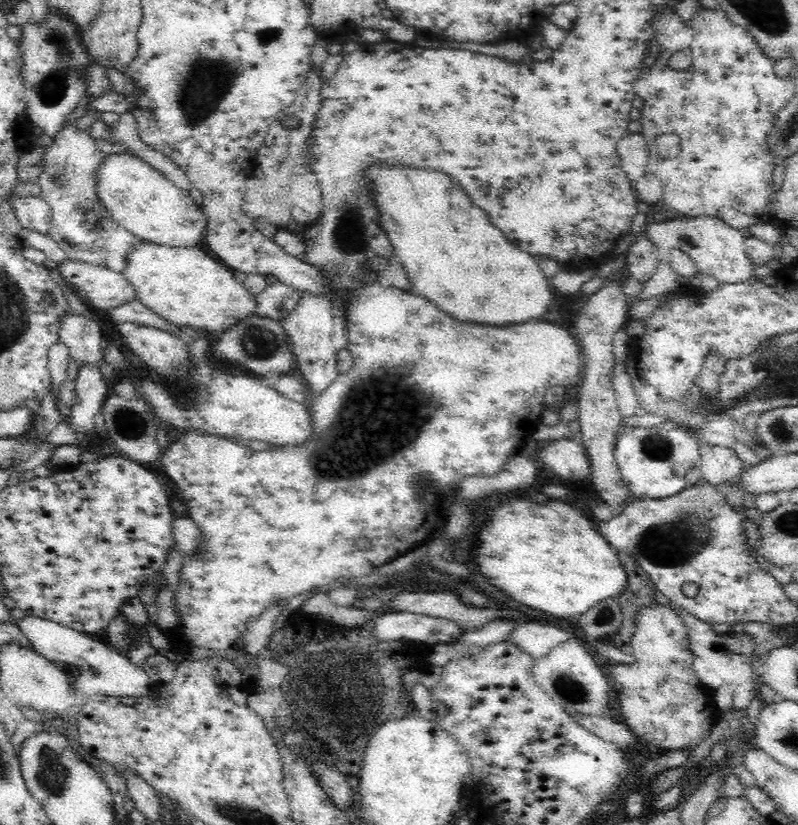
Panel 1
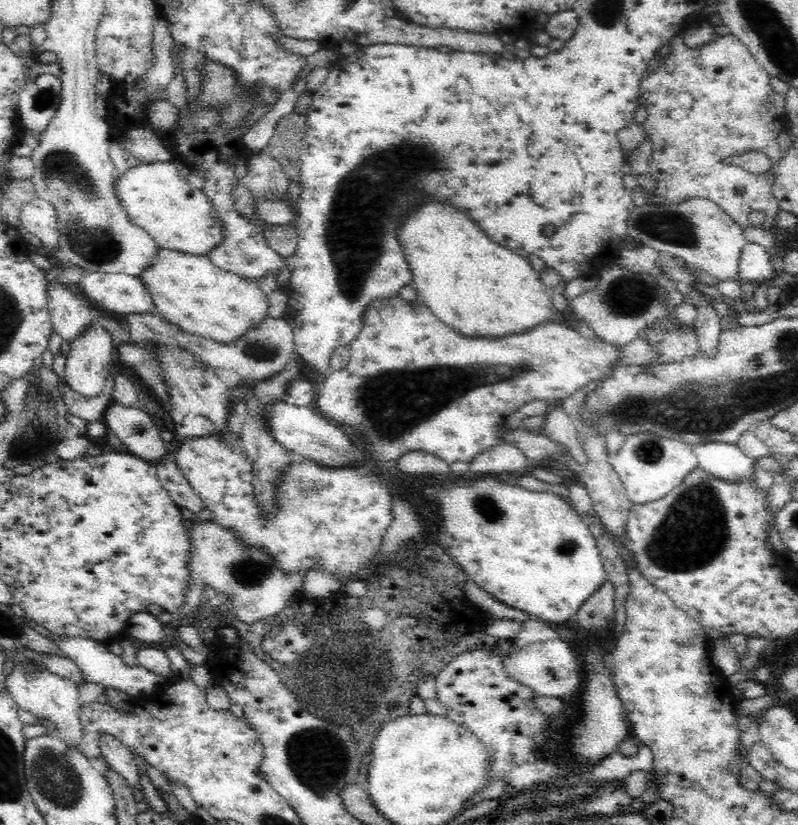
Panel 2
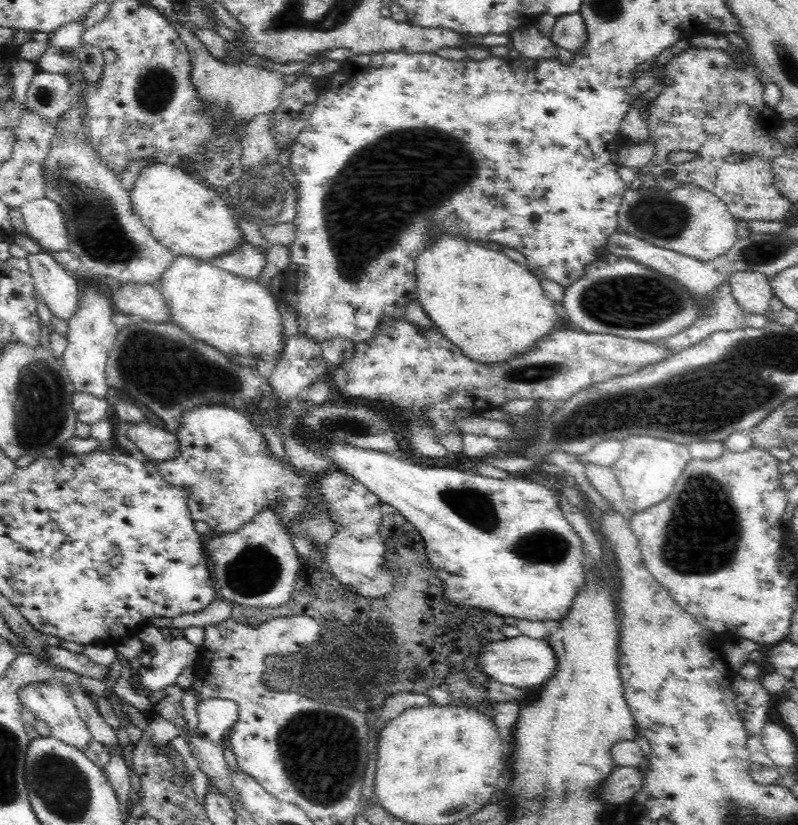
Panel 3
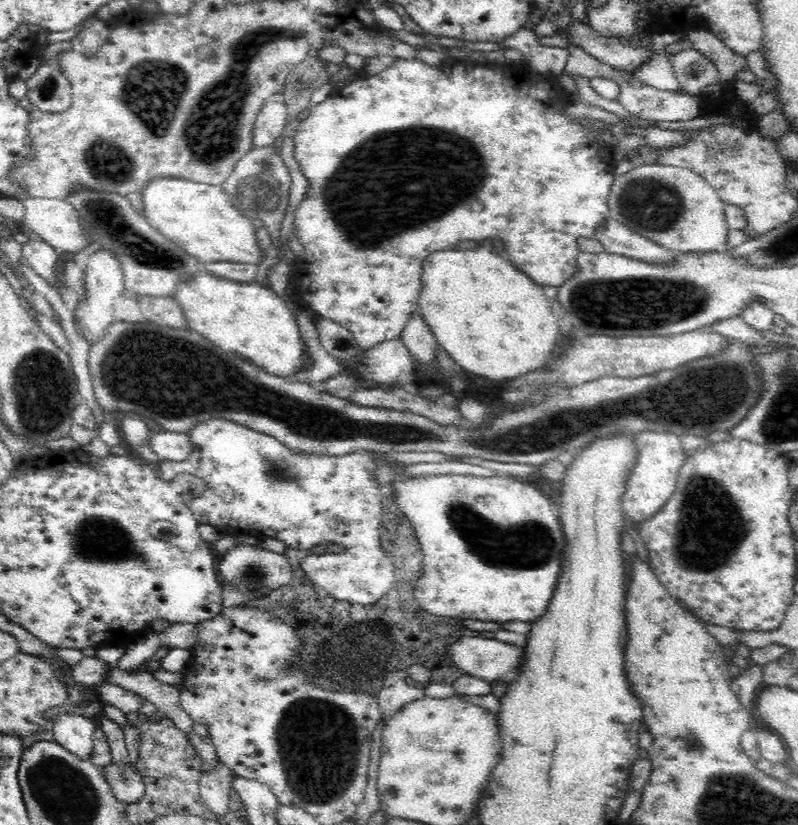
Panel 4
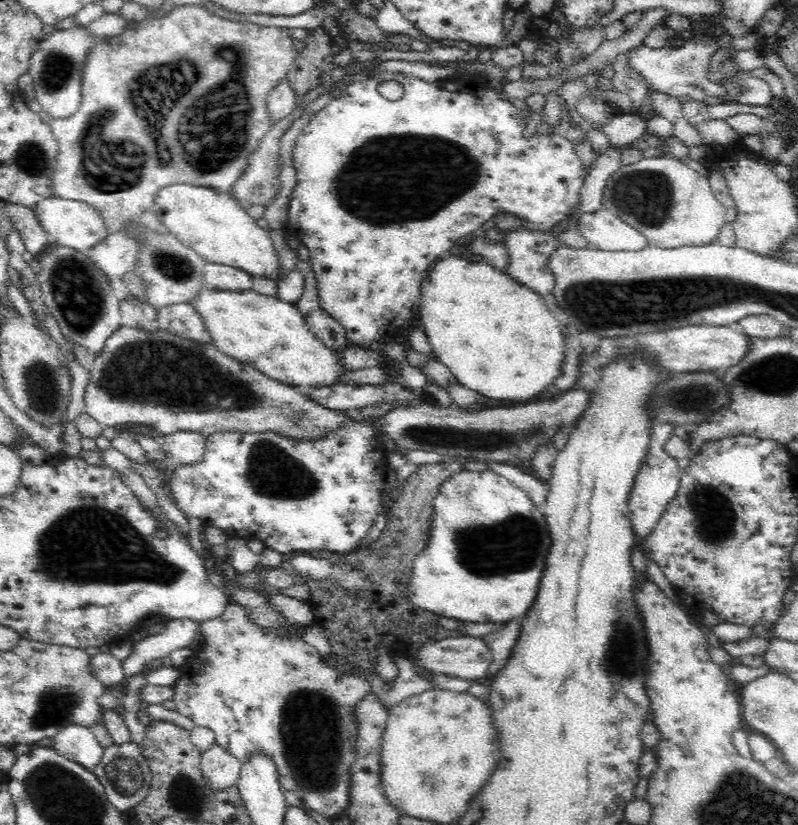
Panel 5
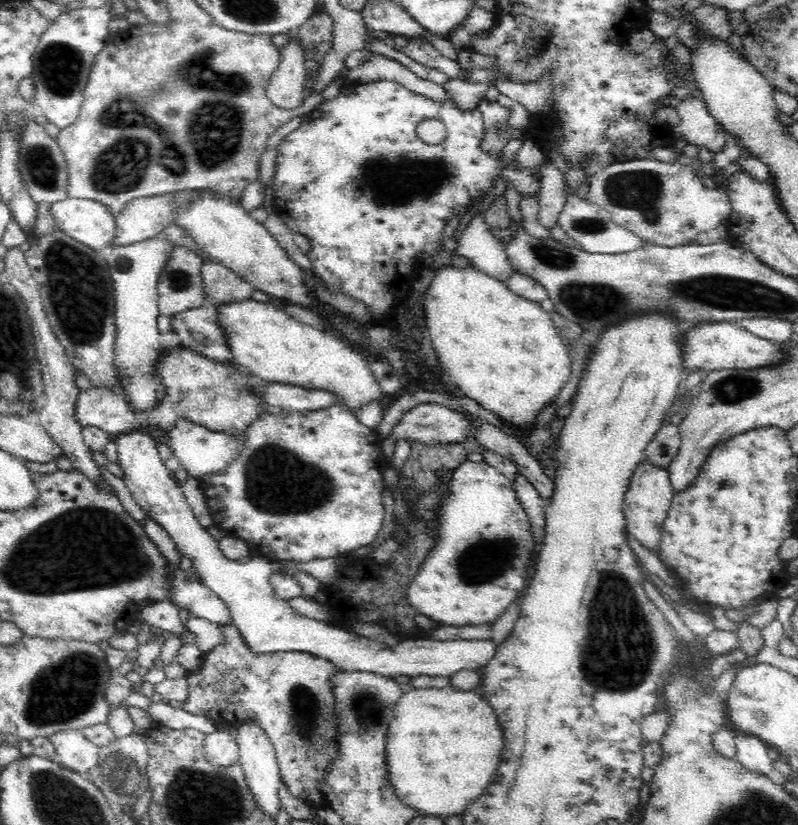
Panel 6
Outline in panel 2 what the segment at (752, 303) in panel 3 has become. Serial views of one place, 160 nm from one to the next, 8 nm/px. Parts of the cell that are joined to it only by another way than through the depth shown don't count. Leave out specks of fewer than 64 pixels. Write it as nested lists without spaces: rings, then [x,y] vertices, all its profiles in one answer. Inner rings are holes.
[[[747,242],[739,258],[738,280],[757,282],[759,286],[773,280],[775,274],[769,249],[754,242]]]

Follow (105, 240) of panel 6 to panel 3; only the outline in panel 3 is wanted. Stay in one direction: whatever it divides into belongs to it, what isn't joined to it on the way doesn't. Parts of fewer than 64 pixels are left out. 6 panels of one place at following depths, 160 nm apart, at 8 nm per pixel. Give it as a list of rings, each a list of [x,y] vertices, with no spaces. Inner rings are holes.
[[[37,198],[20,206],[25,232],[42,250],[69,250],[68,231],[61,206],[49,198]]]

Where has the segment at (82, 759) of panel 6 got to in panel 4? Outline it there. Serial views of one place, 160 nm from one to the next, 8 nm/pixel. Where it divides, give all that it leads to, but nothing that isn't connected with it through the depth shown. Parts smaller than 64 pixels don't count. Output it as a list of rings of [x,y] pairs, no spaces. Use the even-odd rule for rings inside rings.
[[[62,713],[53,726],[53,740],[76,756],[88,759],[93,751],[96,726],[90,719],[76,714]]]

